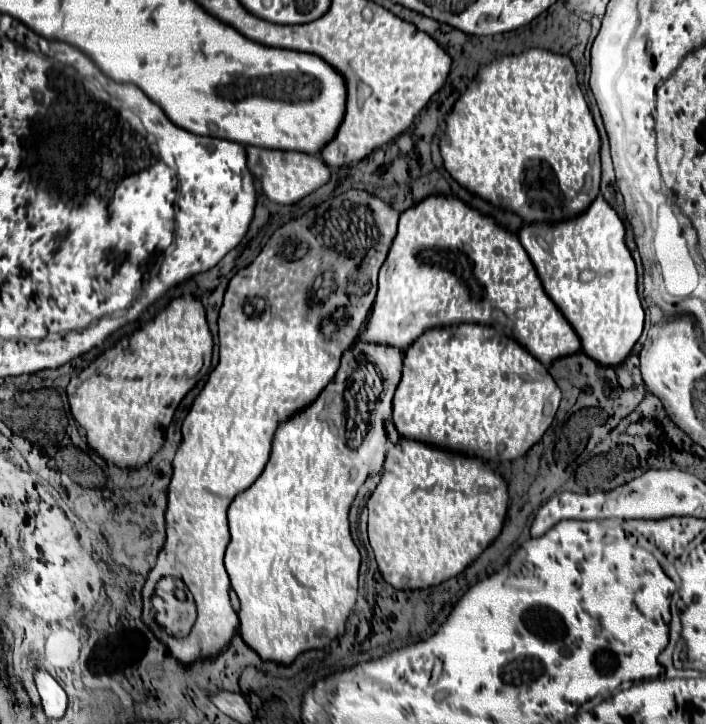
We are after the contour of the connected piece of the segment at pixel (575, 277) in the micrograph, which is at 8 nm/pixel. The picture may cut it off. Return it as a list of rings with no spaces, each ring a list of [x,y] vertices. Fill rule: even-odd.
[[[599,194],[579,216],[563,222],[523,224],[517,232],[549,298],[581,338],[581,350],[601,364],[619,364],[643,332],[643,306],[637,294],[637,268],[625,244],[625,224]],[[535,234],[545,242],[539,244]]]

